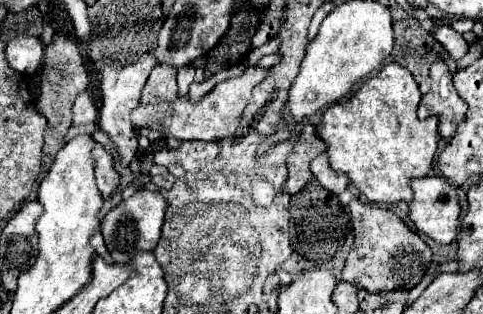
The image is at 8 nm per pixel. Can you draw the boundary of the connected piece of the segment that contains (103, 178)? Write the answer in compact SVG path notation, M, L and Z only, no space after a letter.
M101 145L95 147L95 161L97 161L95 163L97 187L99 187L101 195L103 195L103 199L109 201L113 197L113 193L119 189L119 173L113 167L111 155Z

